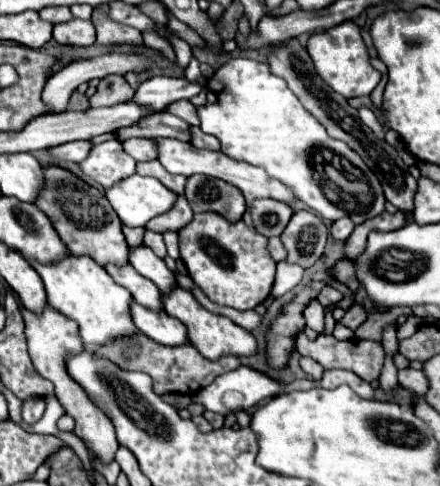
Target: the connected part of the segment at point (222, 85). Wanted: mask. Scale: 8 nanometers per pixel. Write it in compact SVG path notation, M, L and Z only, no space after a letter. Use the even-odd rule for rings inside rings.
M242 57L224 63L208 81L206 105L196 107L196 113L200 119L200 129L204 133L214 135L220 141L220 149L228 157L266 169L270 177L290 185L298 195L298 199L304 201L316 215L330 221L348 215L354 219L354 223L362 223L384 211L386 199L378 177L344 141L336 141L326 133L326 129L302 107L298 97L286 87L286 81L270 71L268 63L258 63L254 59L242 59ZM312 147L328 147L334 153L346 157L352 165L356 165L370 183L372 199L364 201L364 205L362 201L360 205L354 203L350 213L328 201L310 173L308 155Z

